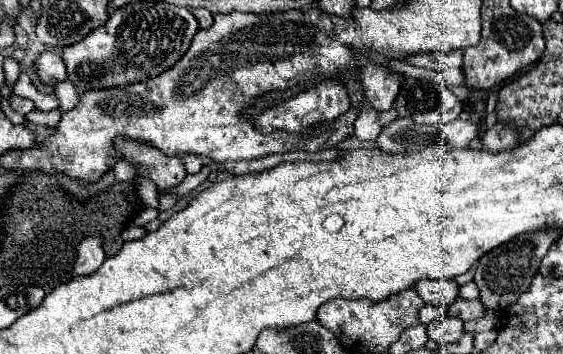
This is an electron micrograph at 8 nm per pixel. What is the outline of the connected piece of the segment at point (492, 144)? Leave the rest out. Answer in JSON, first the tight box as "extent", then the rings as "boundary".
{"extent":[482,123,518,151],"boundary":[[[496,123],[492,129],[488,129],[482,137],[482,145],[486,151],[506,151],[506,149],[512,149],[516,147],[516,137],[518,133],[508,127],[508,125],[502,125],[502,123]]]}

